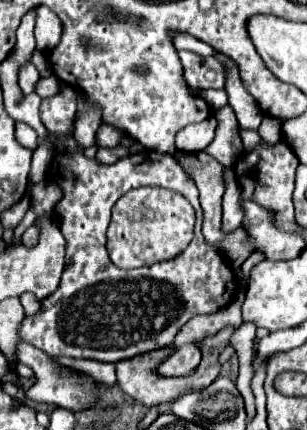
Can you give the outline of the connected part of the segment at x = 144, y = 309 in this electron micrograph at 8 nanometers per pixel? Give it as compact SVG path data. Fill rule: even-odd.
M60 82L60 92L56 96L42 98L40 116L46 130L62 136L50 178L64 190L64 198L54 206L54 212L62 218L60 230L66 238L66 270L60 288L42 302L42 310L36 316L24 318L20 336L24 342L52 356L120 362L128 358L128 344L156 340L158 348L170 346L176 332L190 318L212 314L228 306L238 292L238 278L226 256L204 242L198 188L174 156L140 150L112 166L100 166L94 158L90 160L82 154L72 136L66 136L72 128L74 114L76 92L72 86ZM140 186L162 186L180 192L196 210L196 232L194 240L180 256L144 268L122 270L108 258L106 233L116 200ZM140 278L152 282L134 282Z

